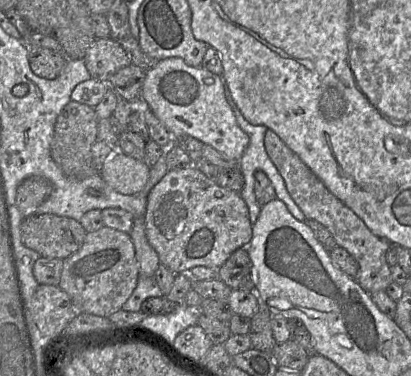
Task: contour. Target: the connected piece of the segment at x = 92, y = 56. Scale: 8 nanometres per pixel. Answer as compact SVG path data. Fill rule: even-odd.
M97 38L83 59L93 79L107 80L131 64L125 50L112 38Z

